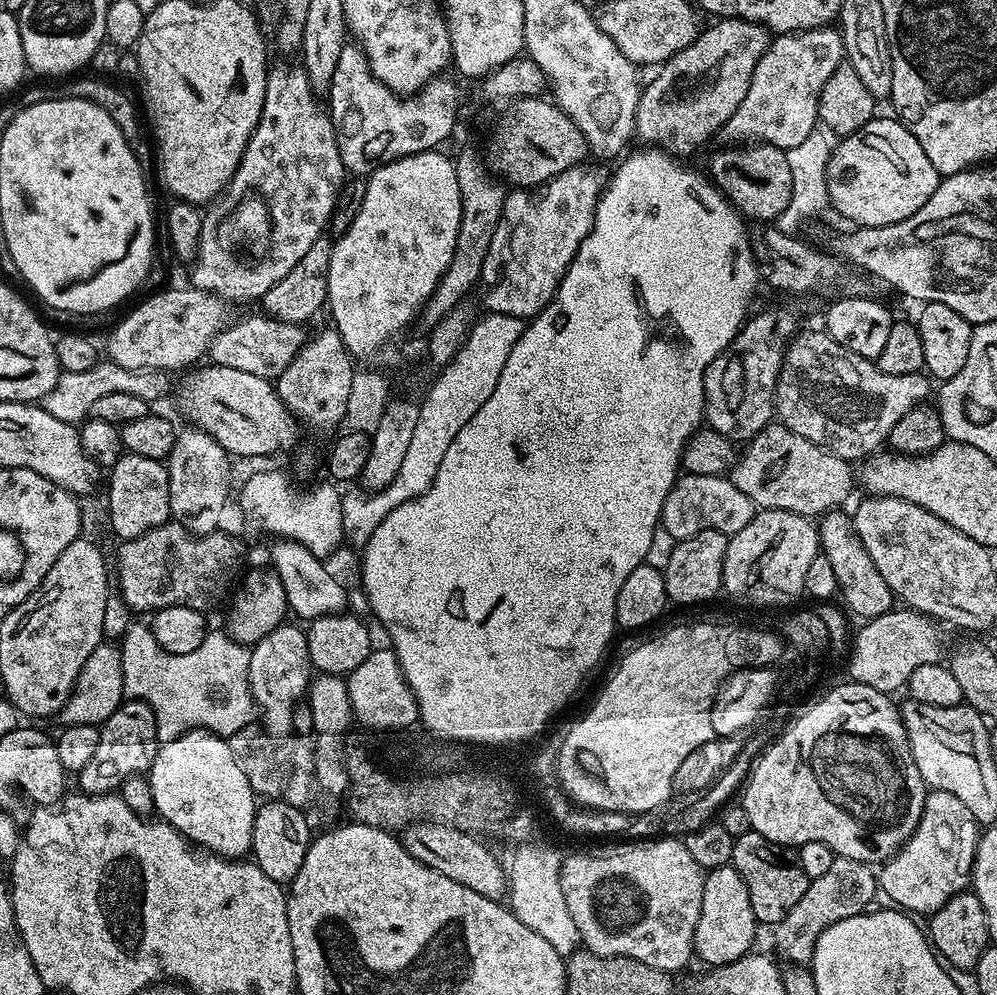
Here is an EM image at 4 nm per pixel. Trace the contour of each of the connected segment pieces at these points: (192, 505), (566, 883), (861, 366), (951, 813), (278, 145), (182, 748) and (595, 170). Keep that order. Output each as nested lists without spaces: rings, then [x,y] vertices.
[[[195,426],[177,431],[176,441],[166,461],[170,478],[171,519],[193,536],[205,536],[221,527],[224,507],[228,504],[228,463],[224,445]]]
[[[645,838],[635,842],[623,842],[624,844],[608,844],[605,848],[592,848],[589,852],[576,852],[573,856],[565,855],[560,866],[560,881],[562,882],[562,894],[566,894],[566,904],[570,906],[570,916],[574,918],[574,924],[578,926],[583,947],[589,952],[599,956],[625,956],[634,958],[638,962],[646,962],[646,966],[654,966],[663,972],[679,973],[679,968],[688,964],[688,959],[693,959],[694,934],[698,914],[702,910],[702,890],[704,889],[705,869],[700,868],[698,862],[694,862],[684,842],[679,839],[664,840],[665,838]]]
[[[803,332],[791,337],[784,349],[784,361],[776,383],[775,415],[779,423],[794,430],[794,434],[802,434],[802,438],[821,444],[836,456],[849,462],[863,461],[887,441],[888,432],[894,430],[894,426],[909,410],[927,401],[924,399],[928,396],[929,377],[920,372],[901,376],[886,374],[876,365],[875,360],[867,360],[846,350],[834,342],[834,338],[830,338],[827,332]]]
[[[931,789],[924,797],[924,813],[912,837],[878,868],[878,888],[893,900],[897,909],[908,914],[937,912],[950,898],[965,891],[972,879],[972,863],[981,829],[974,814],[962,806],[954,794]]]
[[[273,63],[268,70],[264,105],[256,129],[252,131],[244,157],[230,181],[231,191],[242,192],[240,194],[247,193],[247,188],[253,188],[251,191],[268,205],[269,218],[276,216],[276,224],[280,224],[280,256],[276,256],[276,264],[280,264],[282,278],[286,278],[286,274],[294,270],[298,258],[302,258],[302,254],[306,254],[306,250],[310,250],[310,246],[314,246],[314,242],[325,235],[341,199],[340,187],[346,177],[332,117],[321,97],[319,100],[316,96],[319,96],[317,89],[313,88],[310,78],[299,63]]]
[[[195,730],[182,733],[172,742],[160,744],[152,767],[146,773],[146,779],[148,788],[152,791],[152,804],[156,807],[155,815],[165,824],[178,829],[189,841],[195,842],[209,853],[225,858],[244,858],[251,853],[258,797],[246,778],[243,764],[230,752],[225,737]]]
[[[588,163],[570,166],[548,183],[531,190],[512,190],[505,195],[502,218],[496,223],[496,233],[490,242],[482,273],[482,284],[488,287],[488,312],[535,318],[560,289],[560,279],[564,276],[564,271],[571,266],[582,242],[590,234],[596,203],[600,201],[600,193],[610,175],[609,169],[603,168],[603,163]]]

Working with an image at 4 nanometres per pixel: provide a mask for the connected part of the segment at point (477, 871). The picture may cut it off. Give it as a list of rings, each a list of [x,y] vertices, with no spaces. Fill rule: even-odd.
[[[413,823],[402,832],[404,848],[424,865],[437,869],[444,877],[486,898],[503,901],[510,892],[510,876],[499,860],[473,834],[458,831],[446,825]],[[504,896],[504,897],[503,897]]]

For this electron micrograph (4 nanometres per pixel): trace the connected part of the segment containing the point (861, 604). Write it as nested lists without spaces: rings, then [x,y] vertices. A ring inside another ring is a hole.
[[[844,510],[826,512],[819,517],[818,531],[820,534],[820,551],[830,561],[830,566],[834,569],[838,596],[839,599],[844,599],[845,606],[854,615],[861,616],[860,620],[864,622],[891,612],[894,608],[894,597],[890,586],[886,586],[886,578],[882,578],[882,574],[878,574],[878,566],[874,566],[874,558],[870,558],[870,554],[866,554],[866,546],[862,546],[856,529],[852,526],[852,516],[849,513],[844,513]]]

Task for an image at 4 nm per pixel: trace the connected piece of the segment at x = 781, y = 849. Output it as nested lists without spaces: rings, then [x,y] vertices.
[[[751,830],[735,837],[731,865],[738,870],[738,874],[742,874],[742,882],[746,882],[746,894],[750,894],[754,918],[761,925],[774,926],[782,922],[782,918],[790,914],[798,898],[802,898],[808,889],[809,881],[797,853],[791,847],[770,842],[762,834]]]

